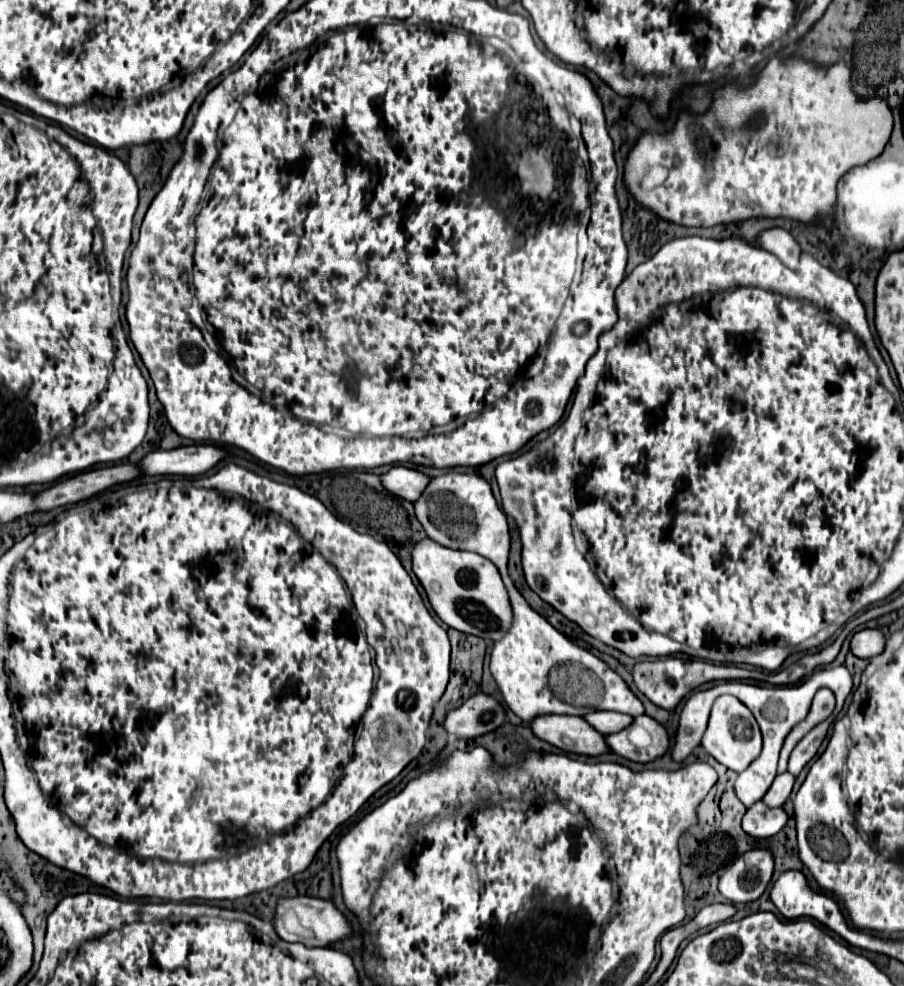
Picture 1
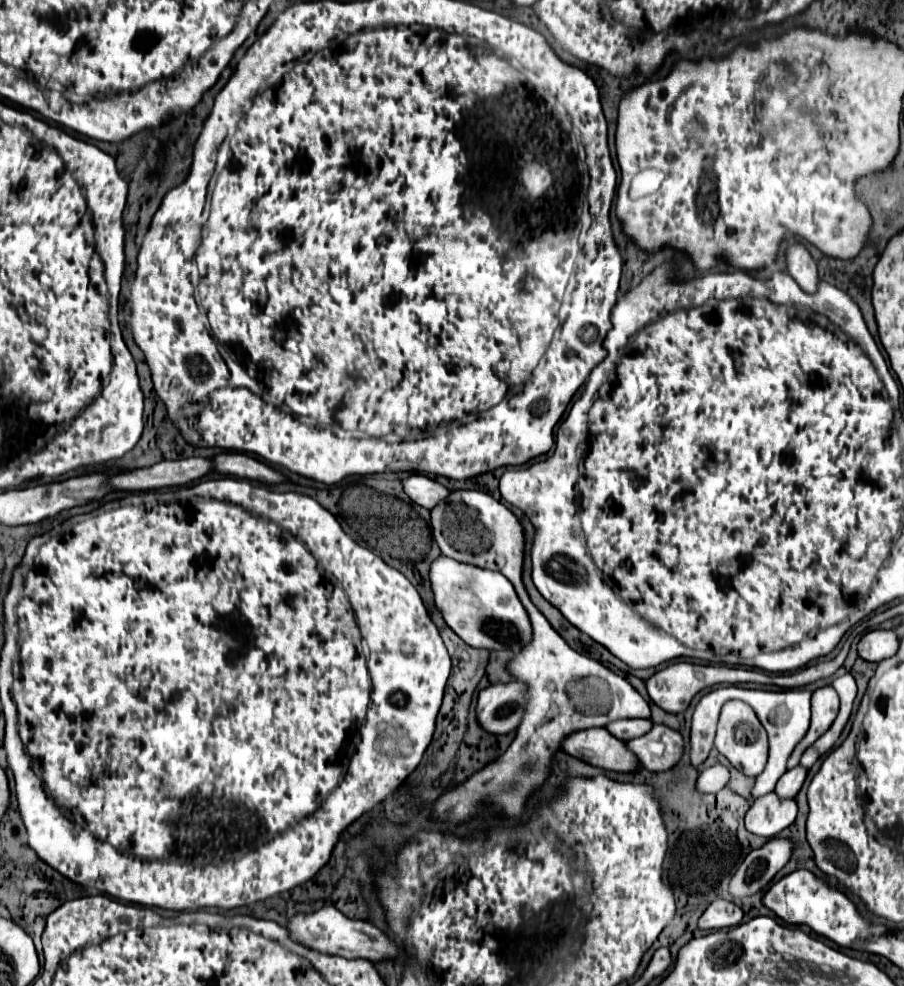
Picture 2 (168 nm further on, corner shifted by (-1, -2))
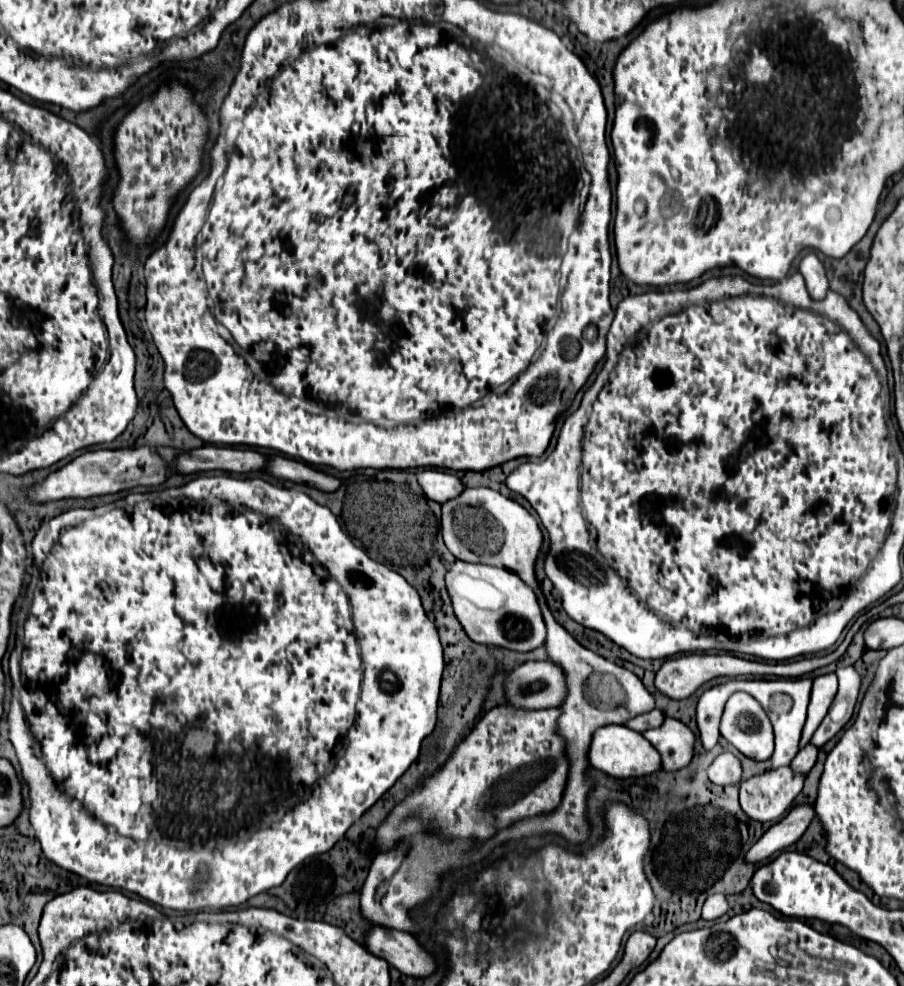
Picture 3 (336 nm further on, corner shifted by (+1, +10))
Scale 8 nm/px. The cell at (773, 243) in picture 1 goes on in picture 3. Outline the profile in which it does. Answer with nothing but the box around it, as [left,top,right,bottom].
[800,253,828,299]

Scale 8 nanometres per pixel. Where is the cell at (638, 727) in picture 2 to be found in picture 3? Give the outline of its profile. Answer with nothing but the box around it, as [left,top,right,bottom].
[624,709,664,733]

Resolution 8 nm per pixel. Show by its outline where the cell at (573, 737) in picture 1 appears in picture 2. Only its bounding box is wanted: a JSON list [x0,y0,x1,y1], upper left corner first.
[562,729,640,773]

